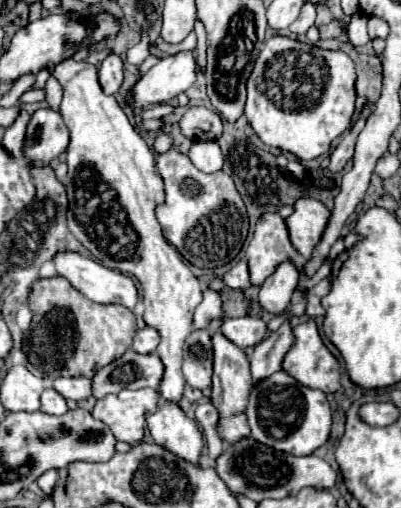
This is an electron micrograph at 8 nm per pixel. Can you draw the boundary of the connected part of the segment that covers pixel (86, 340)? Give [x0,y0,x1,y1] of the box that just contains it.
[25,277,135,377]

